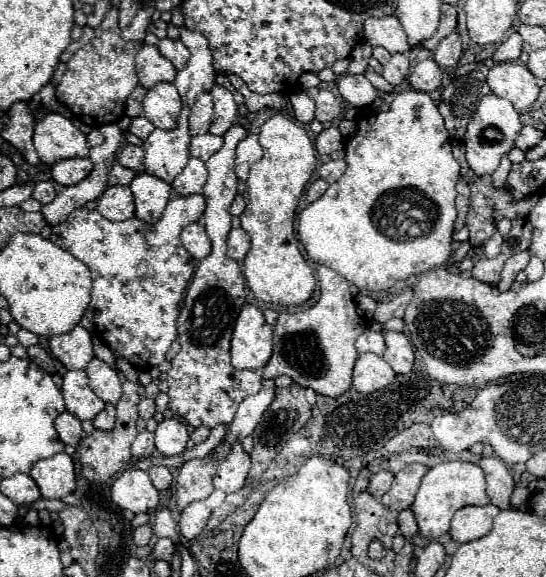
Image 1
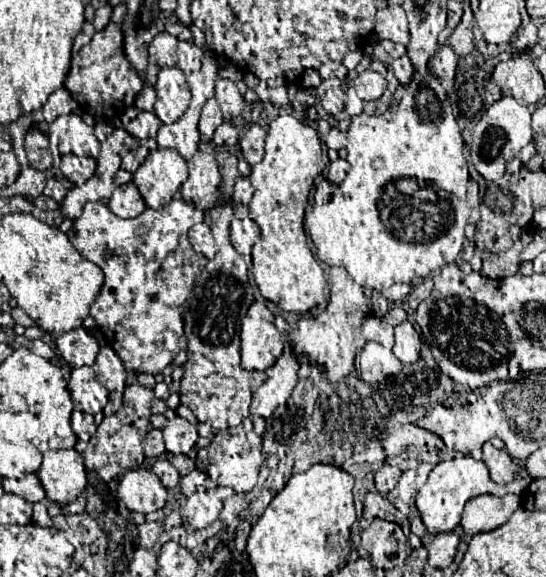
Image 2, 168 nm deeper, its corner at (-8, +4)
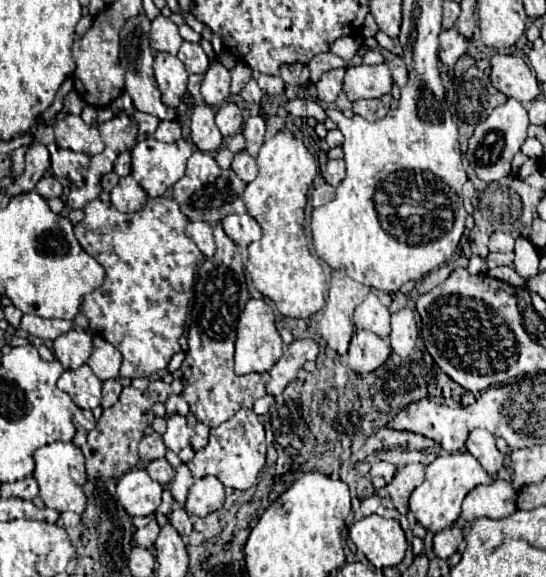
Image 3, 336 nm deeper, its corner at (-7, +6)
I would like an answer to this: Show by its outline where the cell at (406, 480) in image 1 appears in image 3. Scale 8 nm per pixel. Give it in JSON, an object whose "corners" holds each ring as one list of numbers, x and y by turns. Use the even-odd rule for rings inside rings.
{"corners":[[408,464,402,470,396,472,394,480,386,486,386,494,390,496,394,508,400,514,408,512,408,498,412,494,412,490,422,484,424,480,424,466,422,464]]}

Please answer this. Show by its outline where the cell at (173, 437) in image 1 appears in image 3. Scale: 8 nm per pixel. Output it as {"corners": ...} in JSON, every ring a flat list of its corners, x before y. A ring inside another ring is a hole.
{"corners":[[174,414,168,418,168,430,164,432,164,444,174,450,180,452,182,448,186,448,190,444,190,438,194,436,194,428,188,426,186,418,180,414]]}

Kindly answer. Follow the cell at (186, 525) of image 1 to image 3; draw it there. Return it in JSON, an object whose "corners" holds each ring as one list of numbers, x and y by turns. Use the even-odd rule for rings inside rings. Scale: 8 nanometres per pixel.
{"corners":[[200,478,190,488,184,510,192,516,204,518,204,516,212,514,214,510,222,508,222,504,224,504,222,482,218,482,218,478]]}

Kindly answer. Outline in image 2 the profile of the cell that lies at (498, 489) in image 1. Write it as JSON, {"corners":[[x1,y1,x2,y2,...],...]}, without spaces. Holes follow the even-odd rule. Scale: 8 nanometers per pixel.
{"corners":[[485,442,481,446,481,460,487,466,493,482,507,484,513,480,513,462,505,450,497,450,489,442]]}

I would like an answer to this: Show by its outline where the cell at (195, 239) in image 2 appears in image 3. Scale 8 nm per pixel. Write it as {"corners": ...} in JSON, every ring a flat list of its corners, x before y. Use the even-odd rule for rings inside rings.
{"corners":[[188,222,186,226,186,234,194,240,194,244,200,248,200,252,208,258,214,256,216,244,214,244,214,236,212,236,212,228,208,222]]}

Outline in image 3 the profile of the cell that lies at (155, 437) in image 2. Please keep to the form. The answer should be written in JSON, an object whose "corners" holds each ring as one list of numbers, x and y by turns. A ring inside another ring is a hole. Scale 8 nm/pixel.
{"corners":[[152,432,150,436,144,436,142,442,140,442,140,446,138,446,138,452,140,452,140,458,146,460,146,462,162,458,164,452,166,452,162,436,158,432]]}

